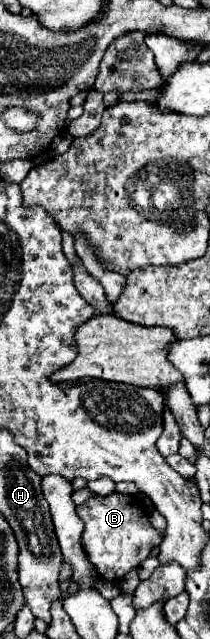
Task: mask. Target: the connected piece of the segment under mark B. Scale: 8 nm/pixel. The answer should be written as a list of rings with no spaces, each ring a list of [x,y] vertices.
[[[109,493],[109,495],[93,495],[83,505],[77,507],[79,517],[85,521],[83,531],[83,547],[91,557],[91,563],[97,567],[103,579],[111,583],[119,583],[133,567],[139,567],[143,559],[149,557],[153,547],[161,543],[159,531],[155,531],[149,523],[149,517],[141,511],[137,501],[131,495]]]

